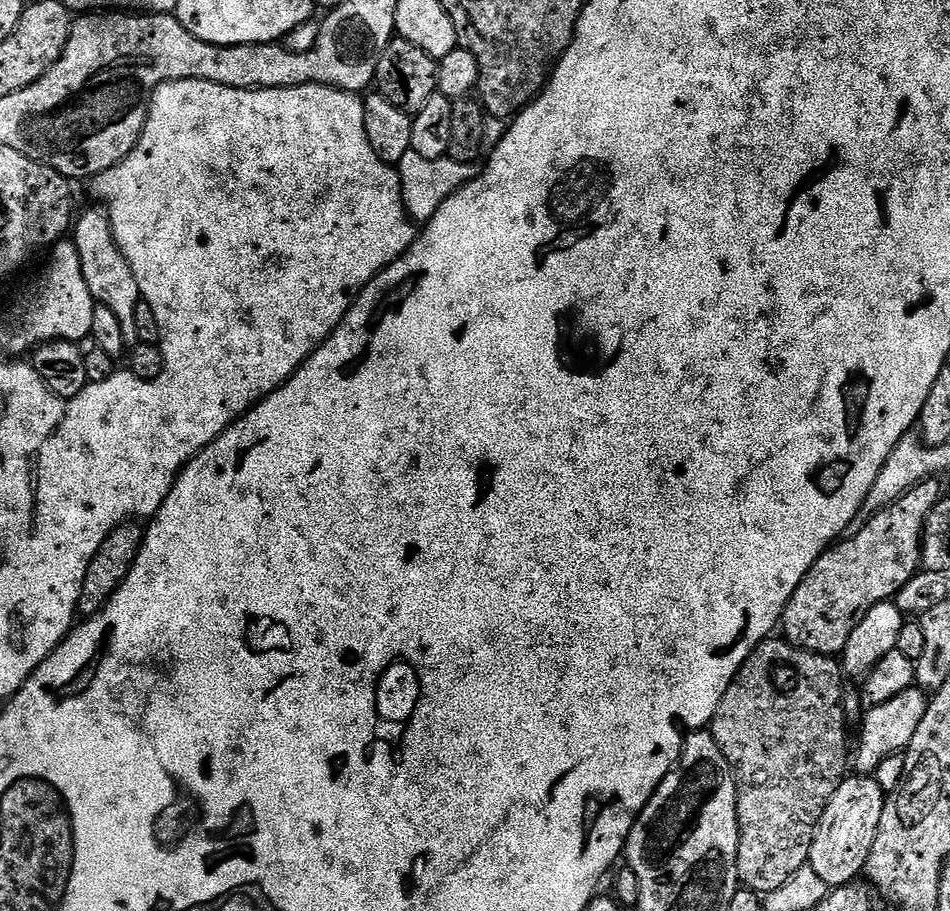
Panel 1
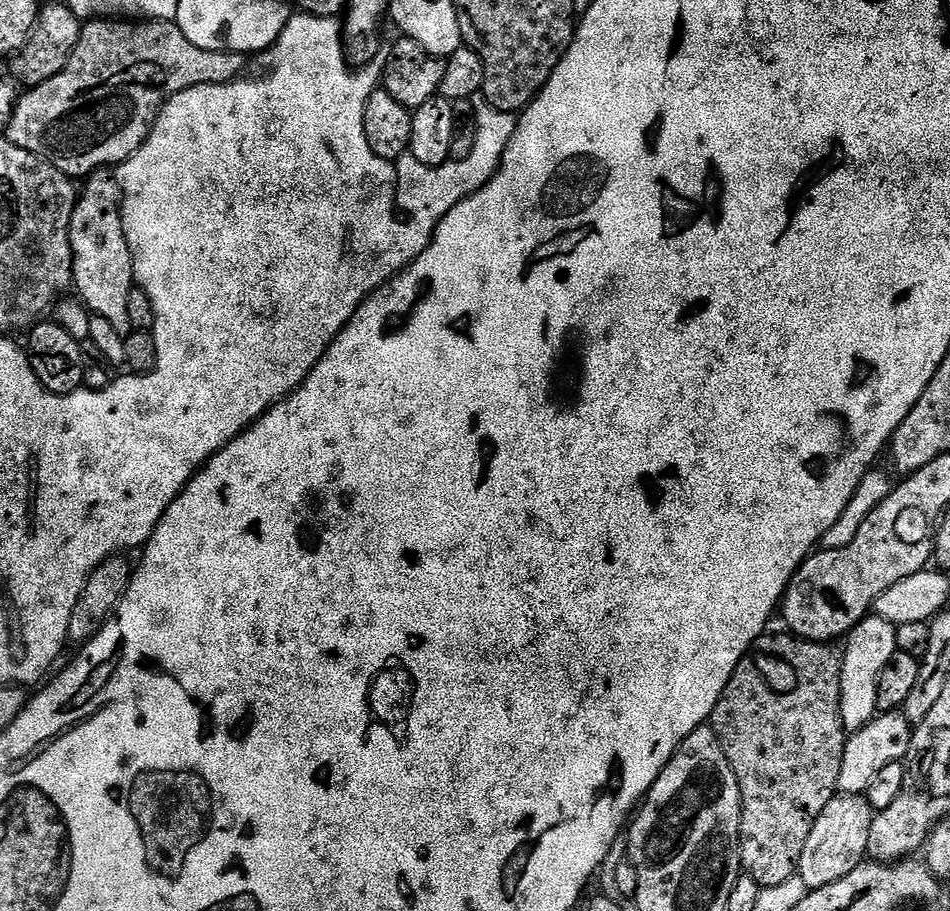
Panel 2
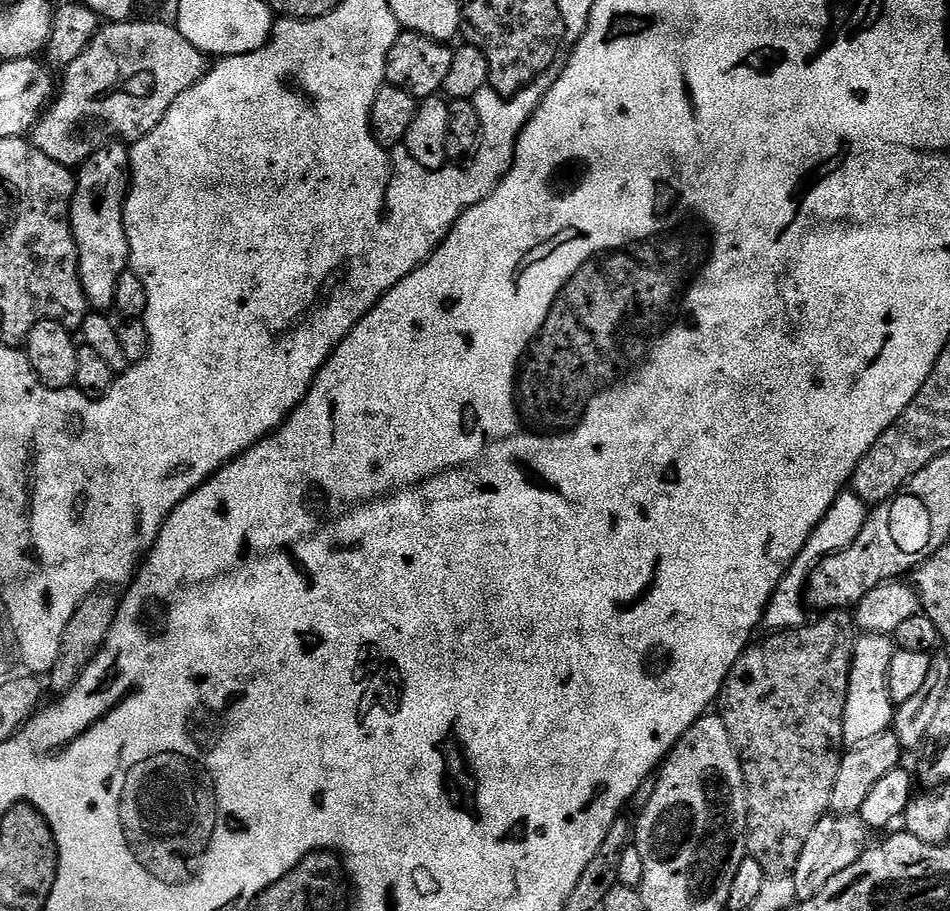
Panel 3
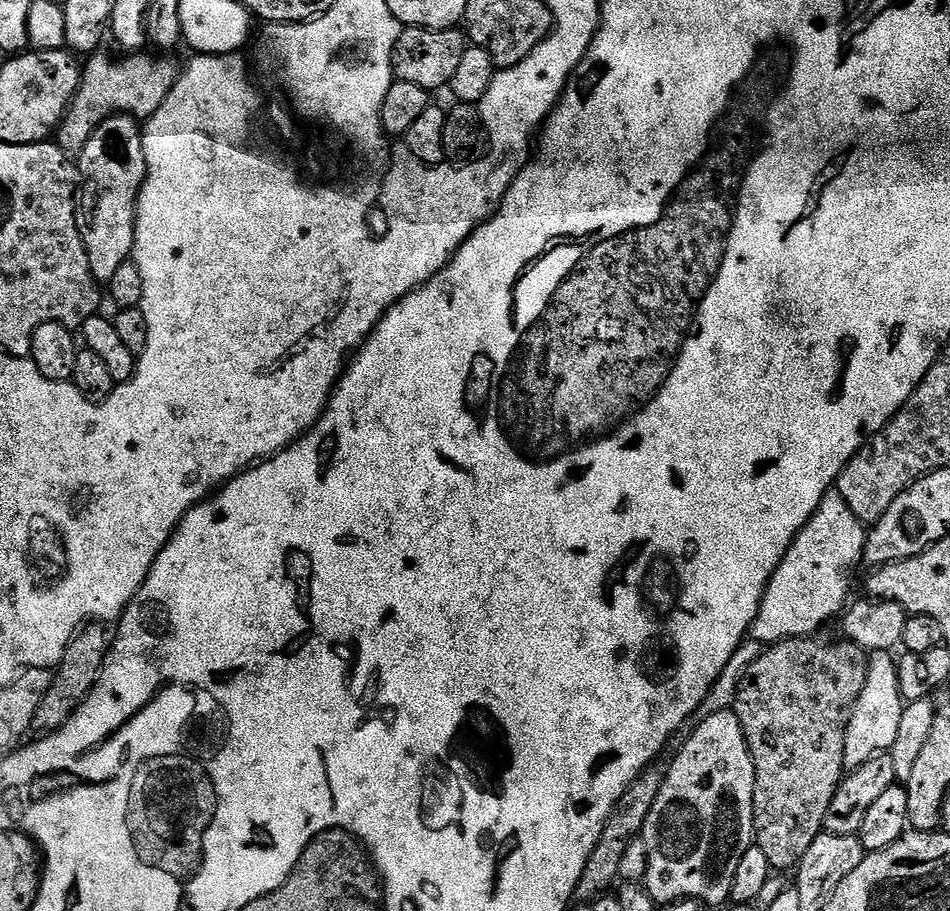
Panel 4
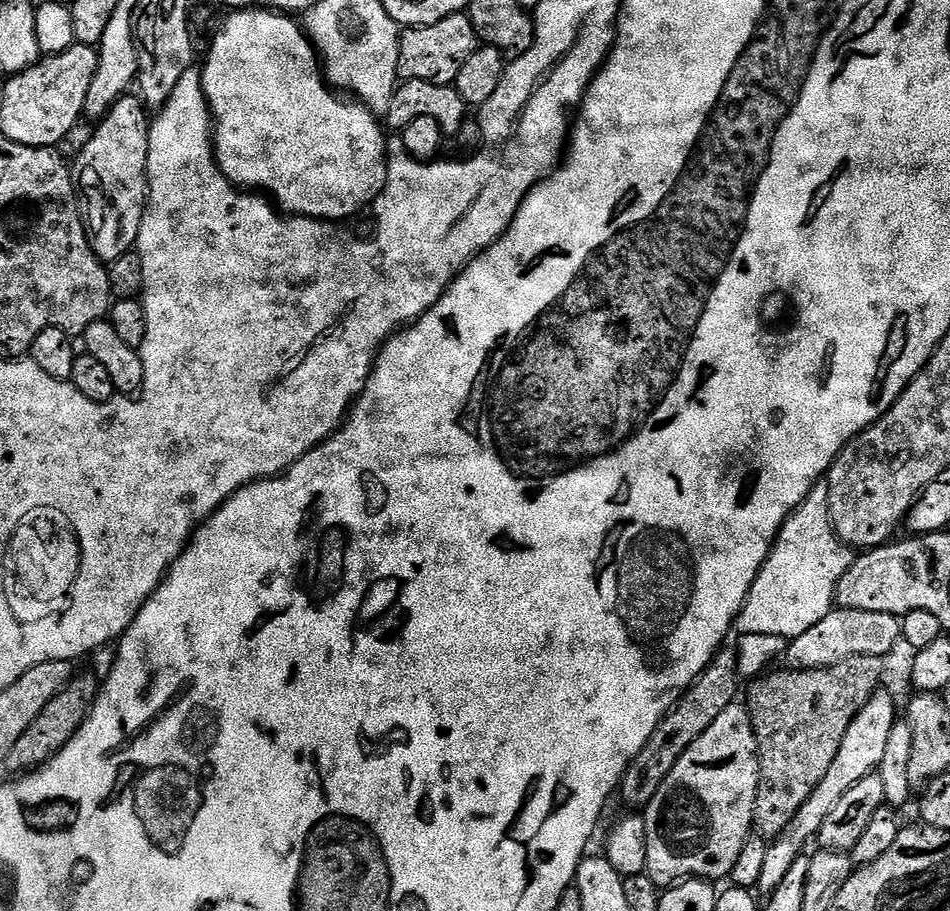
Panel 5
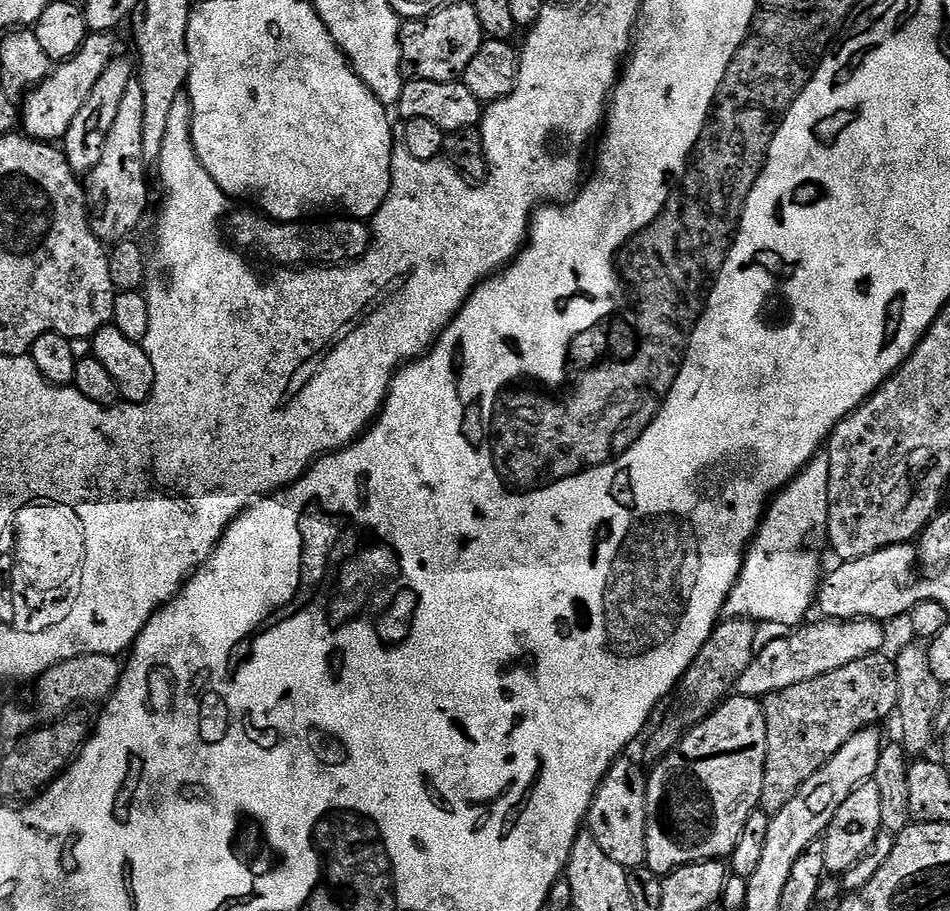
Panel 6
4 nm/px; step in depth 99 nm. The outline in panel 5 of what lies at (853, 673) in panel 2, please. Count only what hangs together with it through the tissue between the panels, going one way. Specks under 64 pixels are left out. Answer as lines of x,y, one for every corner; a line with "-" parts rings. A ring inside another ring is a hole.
884,691
875,692
870,702
862,706
854,722
850,722
850,730
846,730
846,738
842,738
842,746
838,746
838,758
834,758
834,766
826,770
826,778
822,778
814,794
806,798
802,810
798,810
794,822
790,822
787,830
769,843
766,862
762,866
762,878
758,885
759,891
764,891
764,894
771,894
774,891
778,882
786,878
790,866
794,866
794,862
805,851
804,847
819,837
822,822
826,822
826,818
834,811
834,806
838,806
841,798
846,798
850,786
862,782
862,778
873,775
879,769
882,754
886,750
886,741
890,739
890,730
898,719
896,704
892,701
891,694

